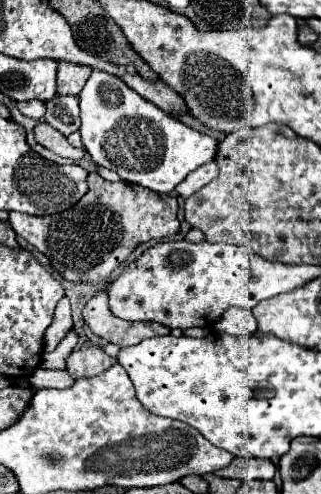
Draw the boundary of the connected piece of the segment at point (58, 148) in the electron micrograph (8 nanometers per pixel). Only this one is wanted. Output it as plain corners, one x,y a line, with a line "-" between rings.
38,123
34,127
34,137
36,137
36,143
40,143
42,147
46,147
48,151
60,155
60,157
66,157
66,159
82,159
84,157
84,149
76,149
72,147
64,135
60,135
54,127
50,127
48,123

